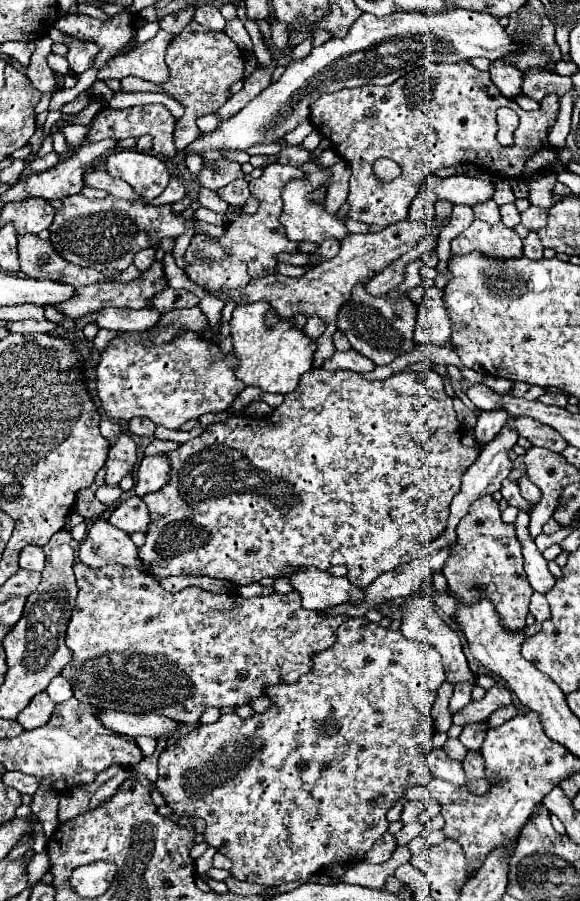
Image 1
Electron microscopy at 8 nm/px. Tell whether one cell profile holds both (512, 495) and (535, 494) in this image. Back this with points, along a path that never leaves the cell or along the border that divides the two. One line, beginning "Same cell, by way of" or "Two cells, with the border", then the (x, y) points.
Two cells, with the border (517, 482), (520, 487), (520, 492), (523, 494), (523, 497), (528, 501), (529, 507), (527, 507), (527, 510)

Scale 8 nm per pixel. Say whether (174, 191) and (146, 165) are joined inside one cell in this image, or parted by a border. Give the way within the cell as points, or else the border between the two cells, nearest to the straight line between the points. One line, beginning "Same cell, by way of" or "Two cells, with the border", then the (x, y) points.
Two cells, with the border (139, 197), (144, 197), (150, 200), (158, 198), (166, 189), (166, 186), (168, 186), (169, 179), (171, 178)

